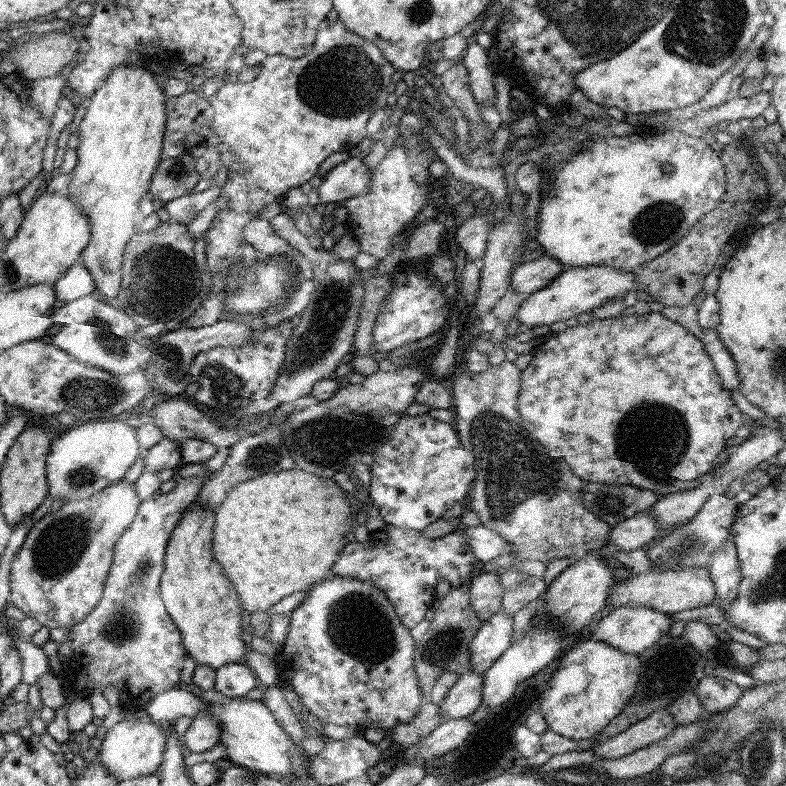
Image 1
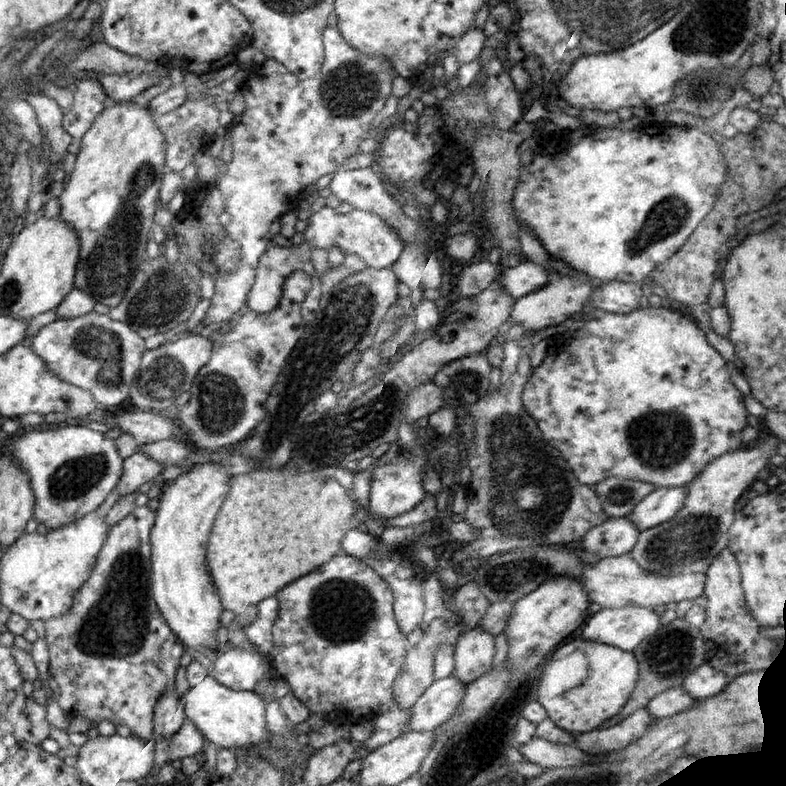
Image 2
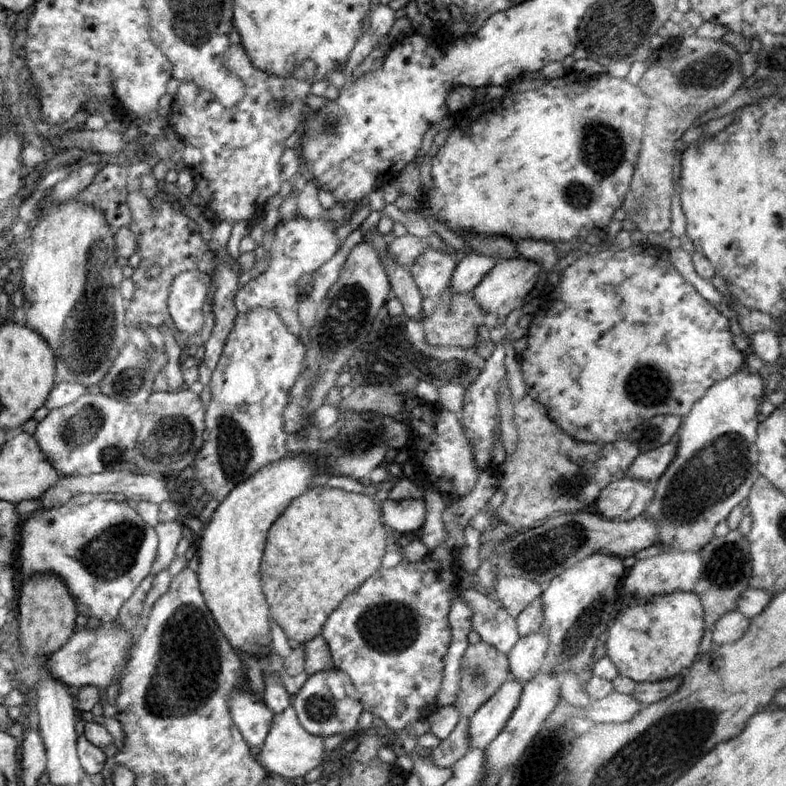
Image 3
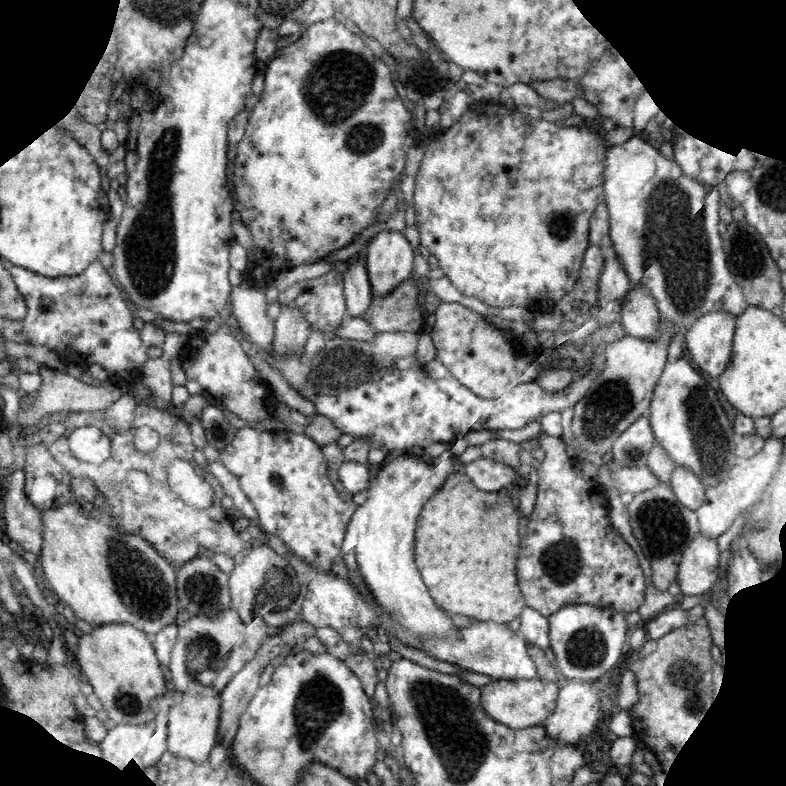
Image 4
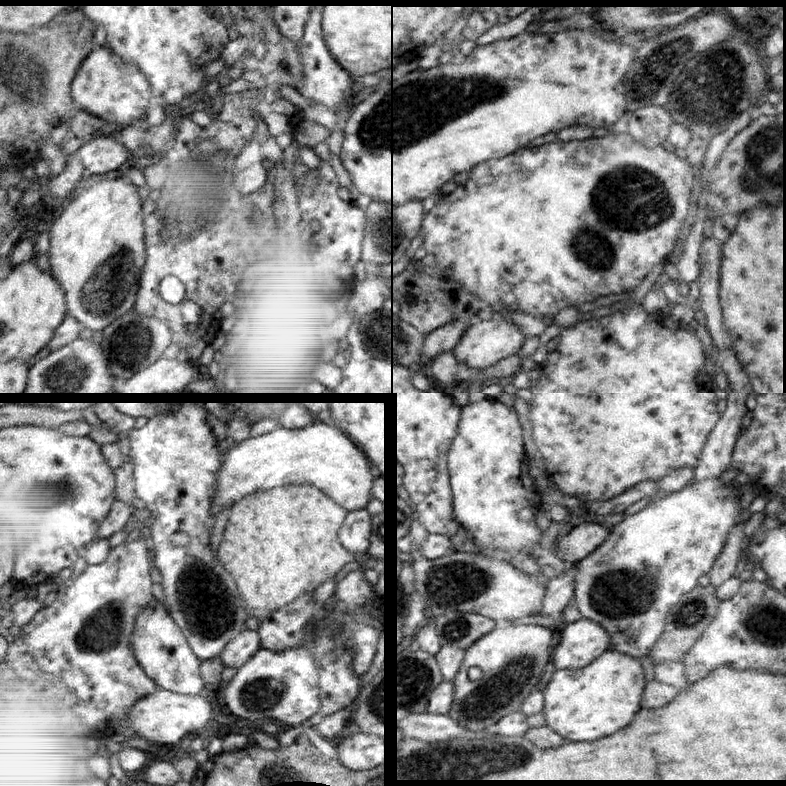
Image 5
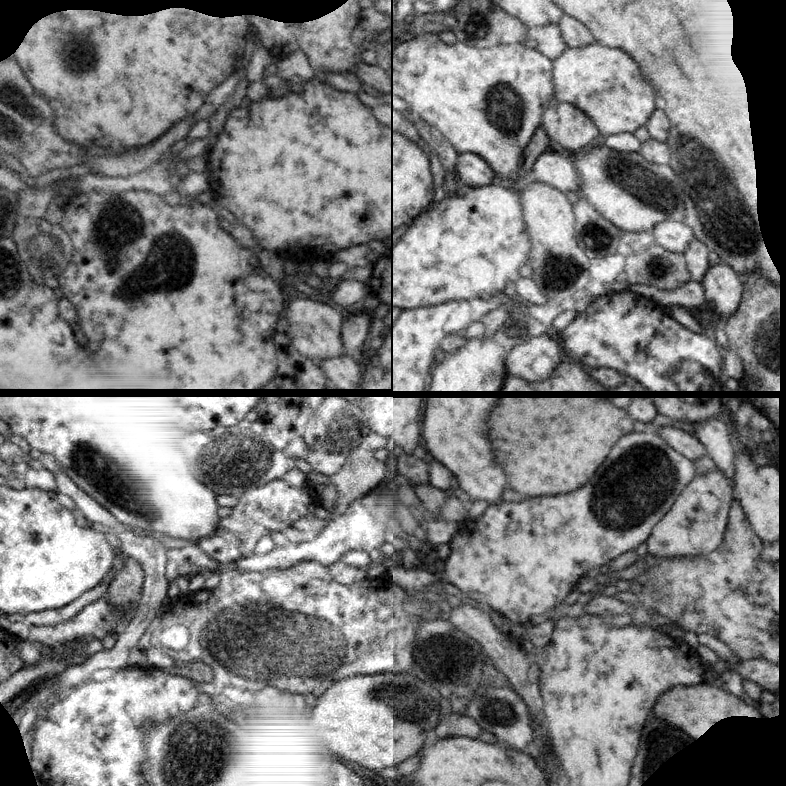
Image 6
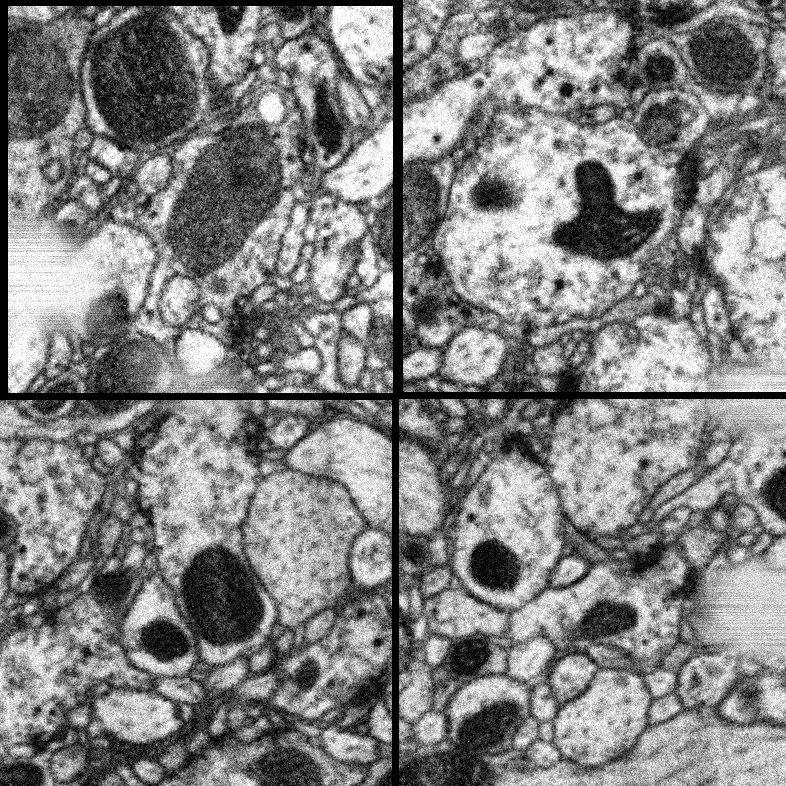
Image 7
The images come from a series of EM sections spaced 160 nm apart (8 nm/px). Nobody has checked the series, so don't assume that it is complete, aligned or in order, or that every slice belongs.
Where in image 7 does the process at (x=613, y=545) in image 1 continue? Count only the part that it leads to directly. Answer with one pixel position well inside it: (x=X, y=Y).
(x=525, y=662)

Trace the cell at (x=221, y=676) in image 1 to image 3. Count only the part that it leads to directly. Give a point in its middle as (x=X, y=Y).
(x=329, y=703)

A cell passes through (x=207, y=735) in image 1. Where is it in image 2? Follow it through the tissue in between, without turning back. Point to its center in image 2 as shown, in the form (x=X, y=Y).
(x=187, y=742)

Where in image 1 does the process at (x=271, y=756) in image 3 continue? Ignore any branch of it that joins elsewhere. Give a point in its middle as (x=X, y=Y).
(x=253, y=738)

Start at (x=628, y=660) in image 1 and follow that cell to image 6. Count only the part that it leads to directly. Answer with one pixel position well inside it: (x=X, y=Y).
(x=606, y=83)

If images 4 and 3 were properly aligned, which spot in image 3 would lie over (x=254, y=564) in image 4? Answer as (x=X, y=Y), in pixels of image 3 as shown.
(x=183, y=412)

